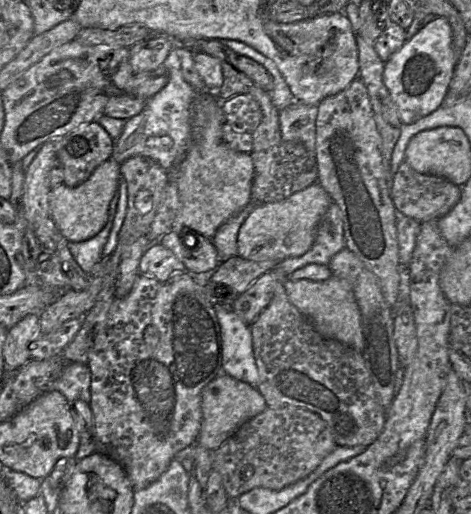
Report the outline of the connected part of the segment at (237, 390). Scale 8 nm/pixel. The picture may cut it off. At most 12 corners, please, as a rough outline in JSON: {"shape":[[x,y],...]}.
{"shape":[[220,374],[202,391],[196,444],[219,448],[266,410],[256,387]]}

